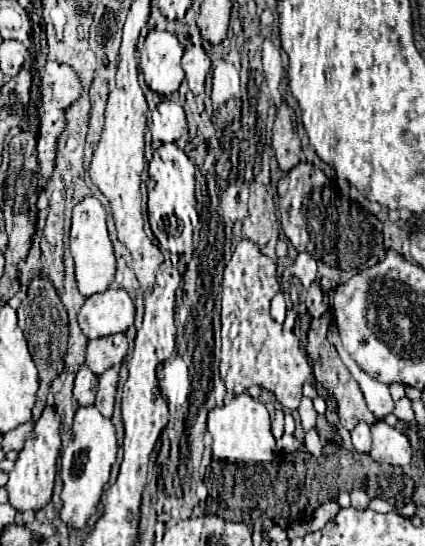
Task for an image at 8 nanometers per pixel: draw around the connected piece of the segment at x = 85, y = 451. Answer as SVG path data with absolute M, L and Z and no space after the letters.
M80 406L74 416L74 428L72 428L72 444L70 450L62 452L62 512L60 518L64 524L72 528L84 528L86 520L94 514L104 484L110 478L110 468L116 462L116 432L108 418L96 410L96 406Z

